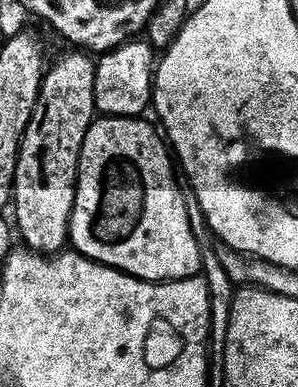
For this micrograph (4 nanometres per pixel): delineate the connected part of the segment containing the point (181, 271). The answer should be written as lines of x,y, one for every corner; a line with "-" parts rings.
107,115
94,118
93,124
87,129
77,162
77,188
69,218
69,243
77,254
105,267
123,271
126,275
145,279
148,283
189,279
202,270
201,247
189,224
189,207
173,176
175,163
170,148
162,132
156,126
153,128
147,120
132,115

